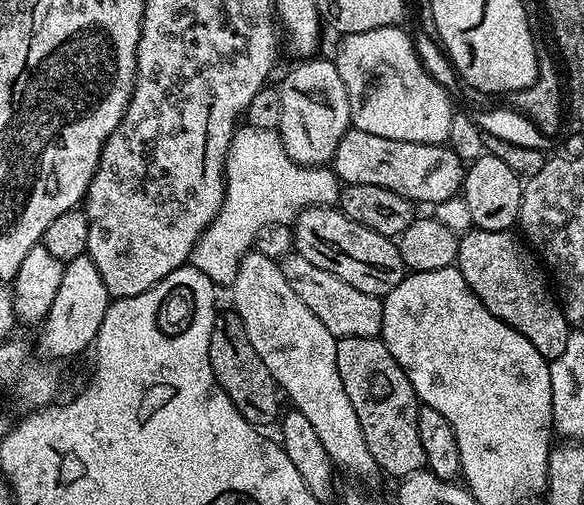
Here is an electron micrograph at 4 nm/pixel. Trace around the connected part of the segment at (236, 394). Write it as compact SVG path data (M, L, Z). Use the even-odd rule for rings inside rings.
M222 311L215 318L209 339L209 357L212 373L215 374L220 388L249 422L266 426L265 424L276 421L279 414L279 411L277 412L279 389L273 375L267 370L259 354L255 353L255 348L251 346L251 338L247 338L247 330L236 312Z

